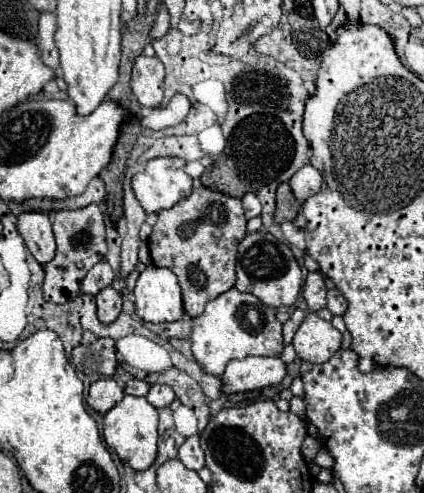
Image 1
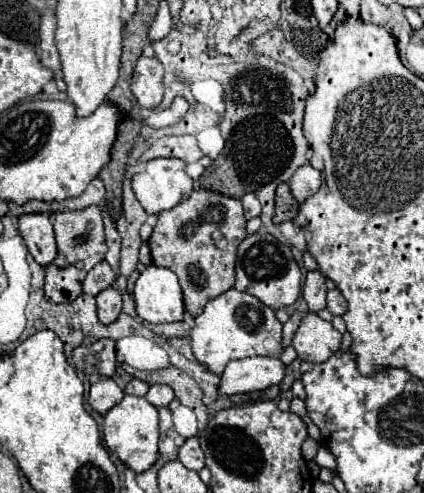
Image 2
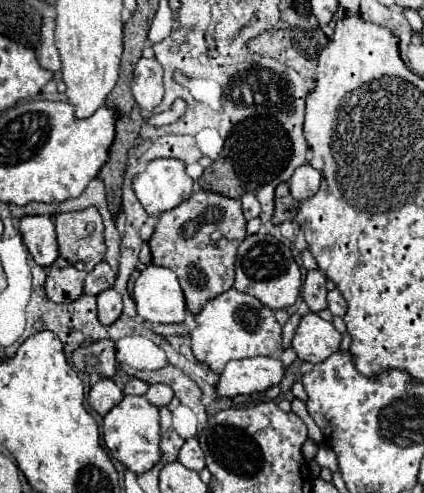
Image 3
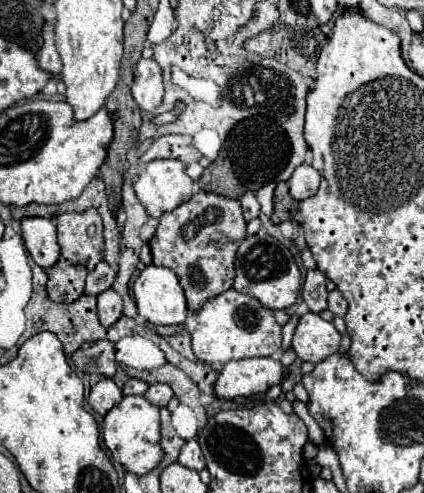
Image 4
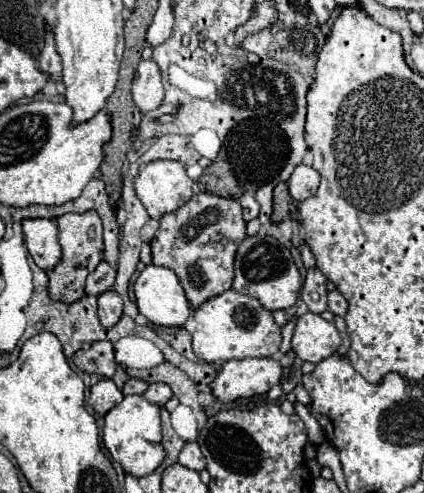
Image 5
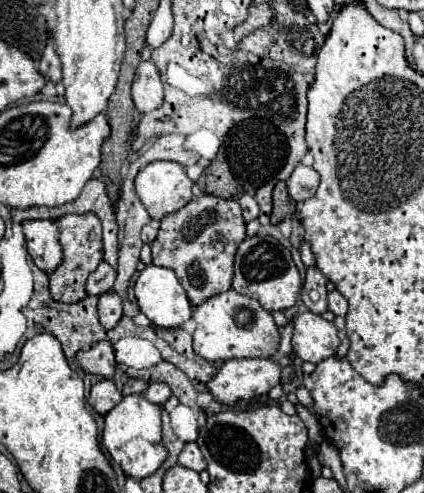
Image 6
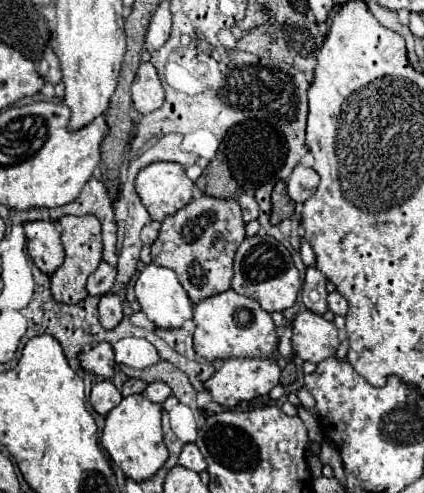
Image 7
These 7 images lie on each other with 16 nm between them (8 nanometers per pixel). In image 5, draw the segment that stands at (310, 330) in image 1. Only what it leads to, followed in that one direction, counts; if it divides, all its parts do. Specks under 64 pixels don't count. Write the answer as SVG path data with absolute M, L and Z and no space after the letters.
M306 312L298 318L292 350L304 362L318 364L332 356L340 346L340 334L332 322L326 322L314 312Z

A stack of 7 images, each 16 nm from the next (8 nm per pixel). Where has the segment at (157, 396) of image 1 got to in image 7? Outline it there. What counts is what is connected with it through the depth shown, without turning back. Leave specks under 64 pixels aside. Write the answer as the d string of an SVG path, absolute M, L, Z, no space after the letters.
M152 382L148 384L144 396L150 400L150 402L156 402L156 404L164 404L164 400L172 394L172 390L168 388L168 384L164 382Z

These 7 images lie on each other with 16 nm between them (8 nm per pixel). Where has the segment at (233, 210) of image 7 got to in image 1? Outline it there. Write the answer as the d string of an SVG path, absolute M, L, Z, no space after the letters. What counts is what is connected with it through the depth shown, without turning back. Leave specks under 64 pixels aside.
M198 186L192 190L190 196L182 198L168 210L158 212L158 220L152 226L152 234L148 238L148 248L152 256L152 264L160 268L170 268L180 282L182 288L182 308L190 318L196 318L204 312L204 306L208 300L214 300L222 292L230 290L236 282L236 250L238 244L246 236L246 218L244 218L244 208L240 198L226 196L218 190L210 190L204 186Z

